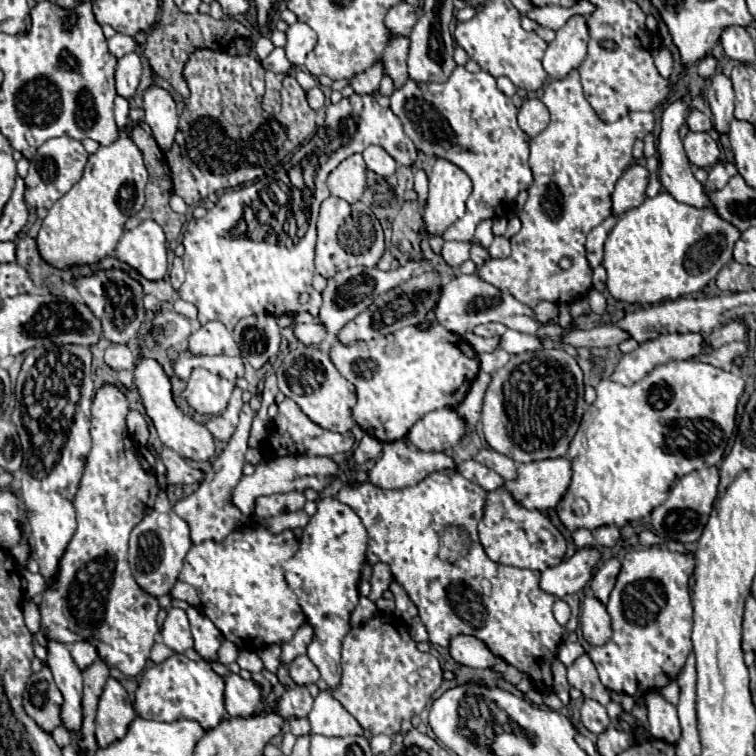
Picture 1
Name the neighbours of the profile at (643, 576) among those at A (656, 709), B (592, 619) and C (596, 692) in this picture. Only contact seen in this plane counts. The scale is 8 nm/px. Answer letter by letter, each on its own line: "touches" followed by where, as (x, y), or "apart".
A: touches (651, 692)
B: touches (610, 627)
C: touches (597, 673)

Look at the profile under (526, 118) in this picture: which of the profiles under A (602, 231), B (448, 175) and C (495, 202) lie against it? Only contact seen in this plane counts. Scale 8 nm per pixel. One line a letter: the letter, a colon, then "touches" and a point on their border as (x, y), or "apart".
A: apart
B: apart
C: touches (519, 125)

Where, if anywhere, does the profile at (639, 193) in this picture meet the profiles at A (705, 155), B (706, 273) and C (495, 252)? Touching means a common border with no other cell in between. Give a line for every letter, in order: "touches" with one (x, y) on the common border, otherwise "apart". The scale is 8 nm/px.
A: apart
B: touches (633, 207)
C: apart

